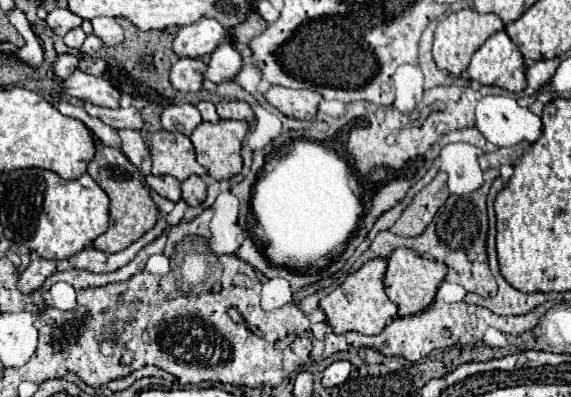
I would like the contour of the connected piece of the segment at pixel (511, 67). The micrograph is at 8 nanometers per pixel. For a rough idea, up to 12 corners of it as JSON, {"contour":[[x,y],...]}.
{"contour":[[505,31],[467,67],[473,81],[513,93],[527,87],[523,55]]}

